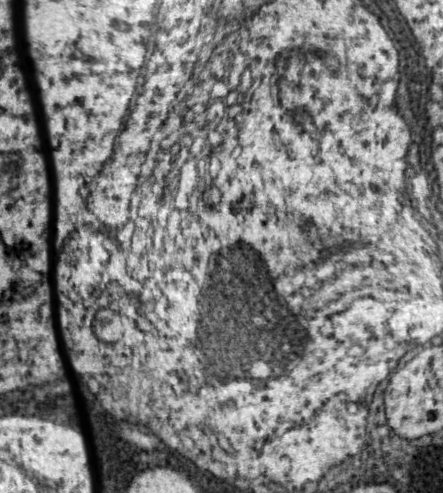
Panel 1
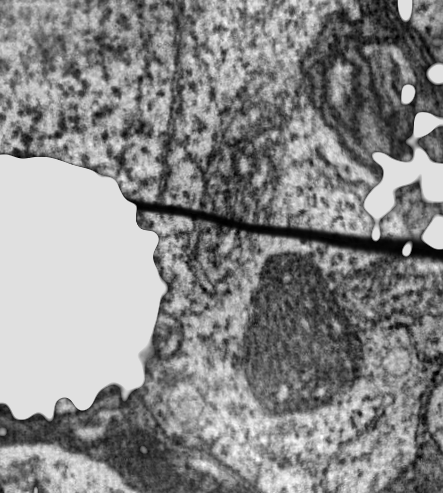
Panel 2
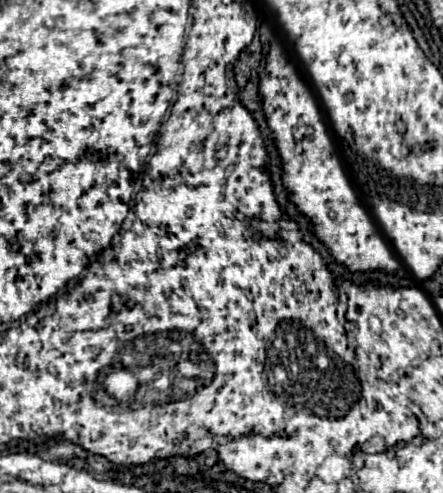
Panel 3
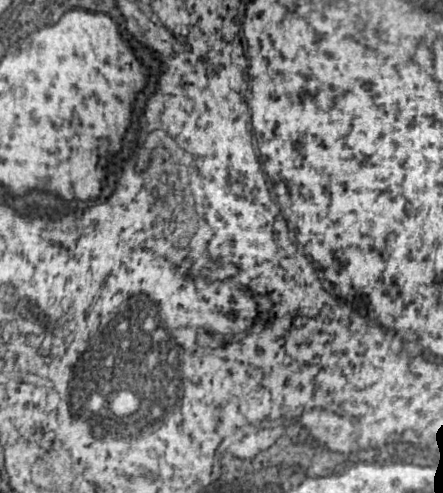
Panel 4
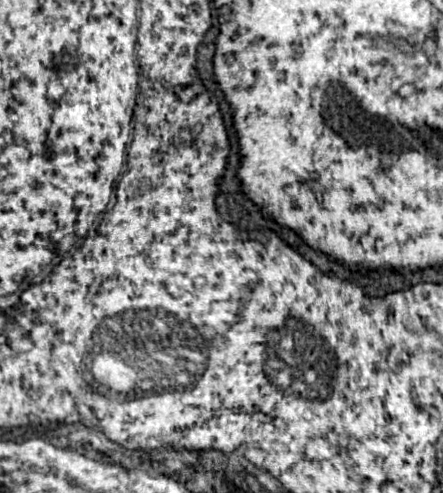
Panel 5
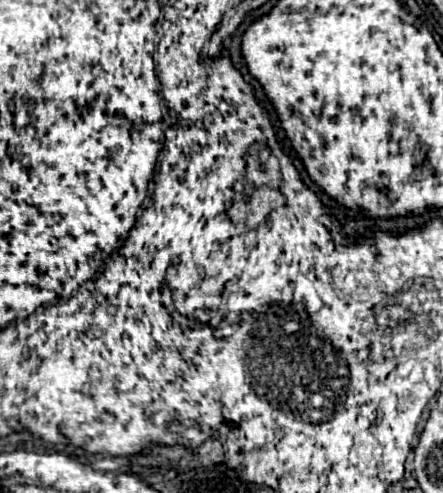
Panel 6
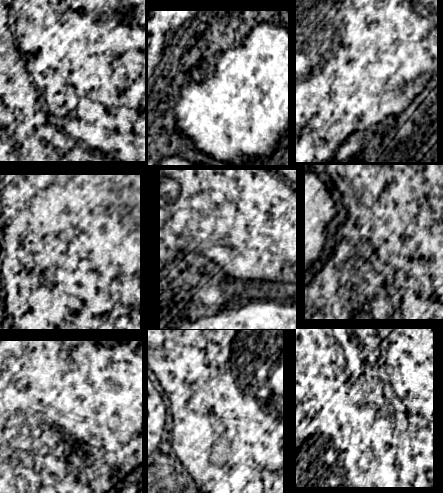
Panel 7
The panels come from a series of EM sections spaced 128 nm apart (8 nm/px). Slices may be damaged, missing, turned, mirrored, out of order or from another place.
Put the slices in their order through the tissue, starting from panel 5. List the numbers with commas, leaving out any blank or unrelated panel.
5, 3, 6, 4, 7, 2, 1

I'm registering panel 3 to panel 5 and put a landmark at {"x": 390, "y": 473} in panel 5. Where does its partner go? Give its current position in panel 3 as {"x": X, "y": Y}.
{"x": 401, "y": 486}

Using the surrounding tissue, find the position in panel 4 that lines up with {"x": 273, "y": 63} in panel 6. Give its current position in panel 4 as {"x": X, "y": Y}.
{"x": 137, "y": 83}

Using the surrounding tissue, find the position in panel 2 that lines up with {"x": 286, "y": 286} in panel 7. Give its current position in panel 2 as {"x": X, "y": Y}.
{"x": 30, "y": 426}

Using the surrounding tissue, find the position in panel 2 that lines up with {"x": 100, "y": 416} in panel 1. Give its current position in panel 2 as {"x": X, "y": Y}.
{"x": 150, "y": 434}

